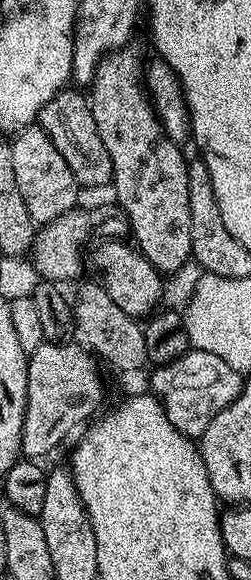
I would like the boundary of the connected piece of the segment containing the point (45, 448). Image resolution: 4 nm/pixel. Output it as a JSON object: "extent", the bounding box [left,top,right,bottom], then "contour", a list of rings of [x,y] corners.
{"extent":[22,342,102,458],"contour":[[[43,342],[35,352],[29,353],[26,361],[28,398],[22,427],[23,457],[43,458],[48,455],[73,428],[81,429],[99,411],[102,376],[98,373],[97,363],[99,361],[77,342],[60,345]]]}

